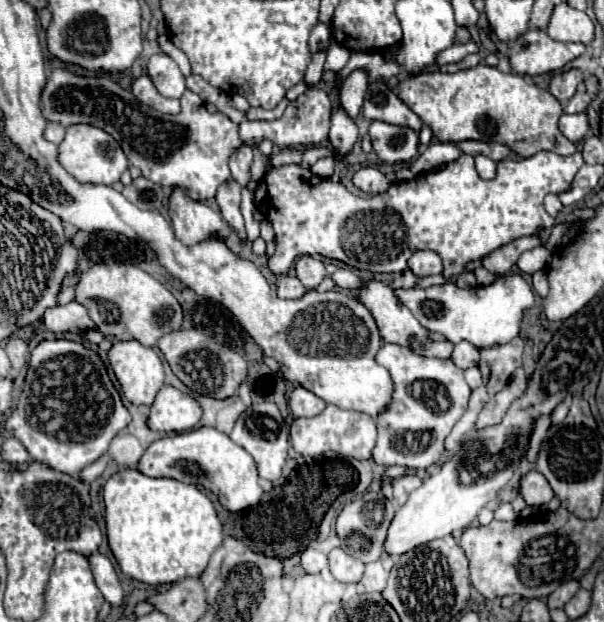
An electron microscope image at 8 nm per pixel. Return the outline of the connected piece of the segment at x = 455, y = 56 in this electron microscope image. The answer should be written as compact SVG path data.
M466 42L466 44L454 44L454 46L450 46L450 48L446 48L446 50L442 50L442 52L438 52L438 56L436 56L436 60L434 60L434 64L430 64L430 66L426 66L424 70L430 70L430 72L434 72L434 70L438 70L442 64L448 64L448 62L460 62L466 54L472 54L478 52L478 46L476 46L476 42Z

